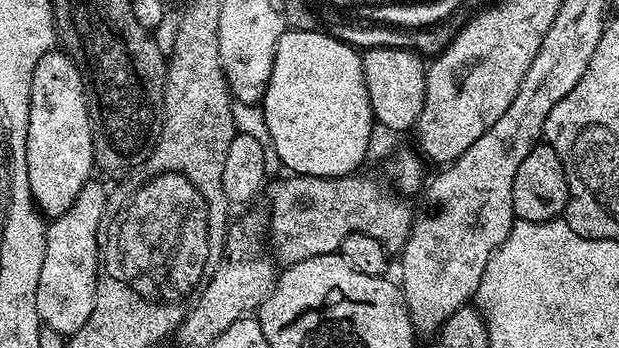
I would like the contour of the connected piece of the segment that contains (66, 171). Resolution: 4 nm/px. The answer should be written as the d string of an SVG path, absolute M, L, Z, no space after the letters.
M45 53L32 71L30 110L26 136L28 183L34 204L43 218L59 217L72 205L87 181L95 172L92 131L82 94L82 73L69 53Z

